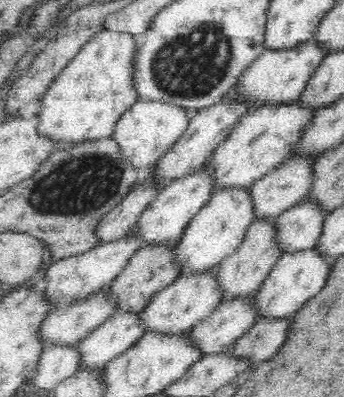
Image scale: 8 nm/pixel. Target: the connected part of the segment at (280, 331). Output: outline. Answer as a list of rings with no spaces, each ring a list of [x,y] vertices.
[[[262,319],[252,324],[230,347],[230,355],[236,361],[249,363],[249,369],[268,362],[286,341],[288,319]]]

